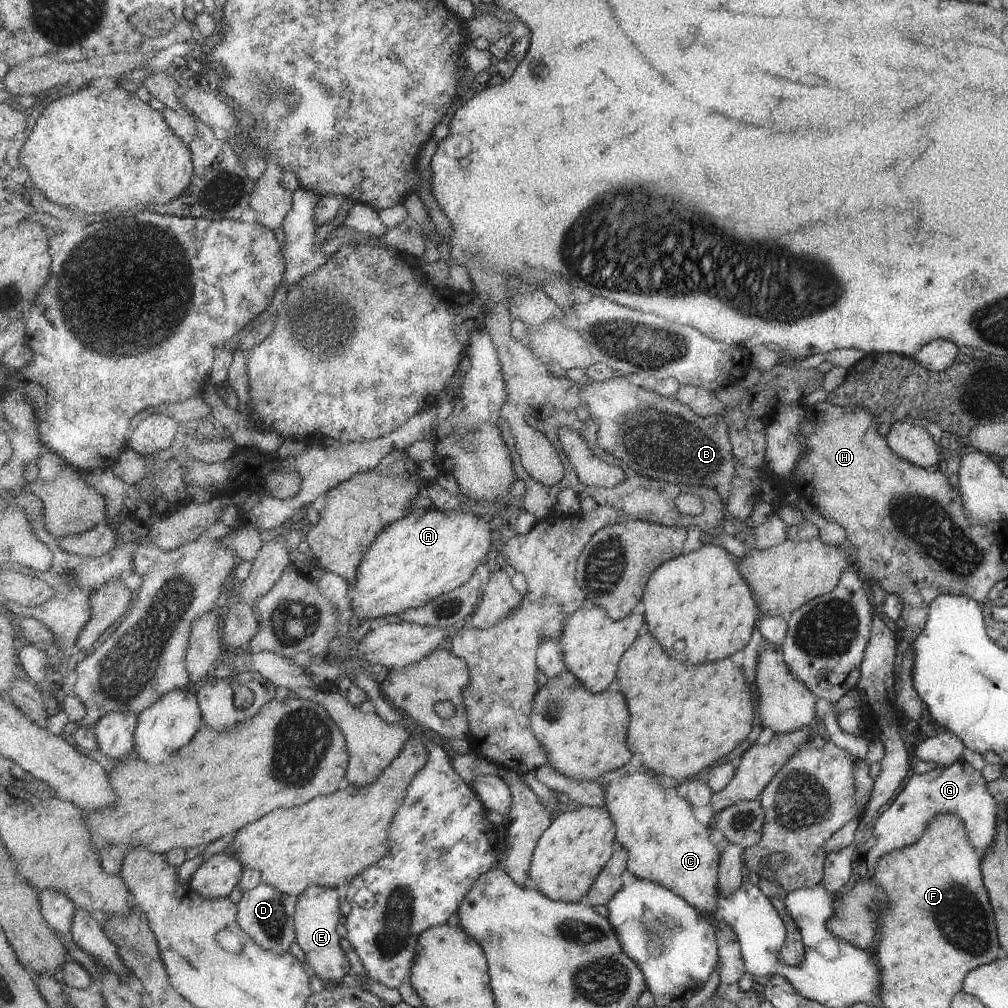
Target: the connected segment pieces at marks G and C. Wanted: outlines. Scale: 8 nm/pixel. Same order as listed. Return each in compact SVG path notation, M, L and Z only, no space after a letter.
M967 757L944 768L936 767L923 774L913 773L894 802L878 816L875 828L870 829L872 837L857 846L858 874L863 880L871 879L876 870L876 862L884 854L916 844L922 838L928 822L938 814L958 816L963 822L968 842L982 855L996 836L998 822L998 802L988 792L986 783L981 771L974 769Z
M650 769L621 776L620 780L608 783L606 790L608 809L617 824L617 840L630 853L629 871L638 879L658 882L670 888L684 900L689 900L704 918L710 918L712 912L718 908L716 884L720 882L720 877L716 876L716 870L720 869L716 864L720 856L716 846L710 842L710 832L694 818L694 810L685 790L680 787L666 788L658 775Z

